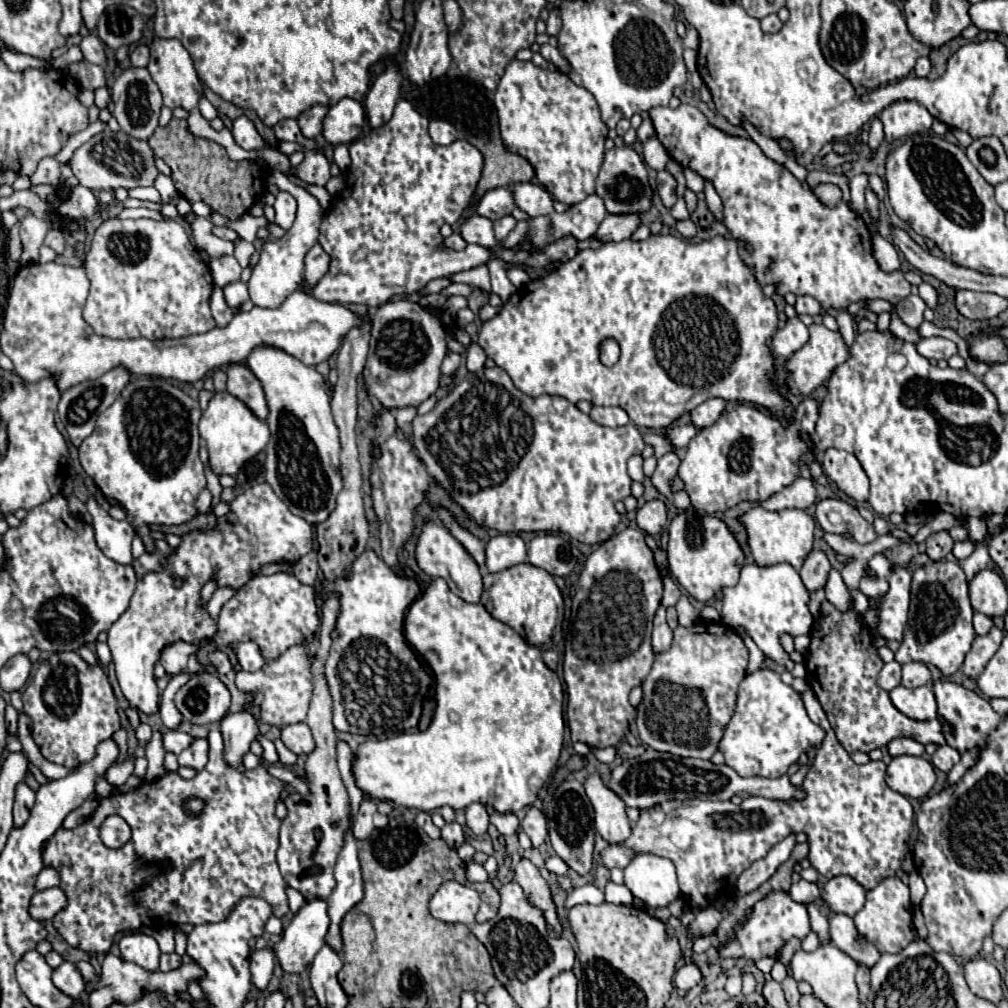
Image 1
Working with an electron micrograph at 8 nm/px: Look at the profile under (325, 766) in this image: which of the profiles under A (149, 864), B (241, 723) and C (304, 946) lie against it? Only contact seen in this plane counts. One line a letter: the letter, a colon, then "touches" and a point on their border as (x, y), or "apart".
A: touches (276, 856)
B: apart
C: touches (317, 896)

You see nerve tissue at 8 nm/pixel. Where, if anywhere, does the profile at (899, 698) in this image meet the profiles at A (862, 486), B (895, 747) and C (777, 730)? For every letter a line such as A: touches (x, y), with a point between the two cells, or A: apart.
A: apart
B: apart
C: apart

